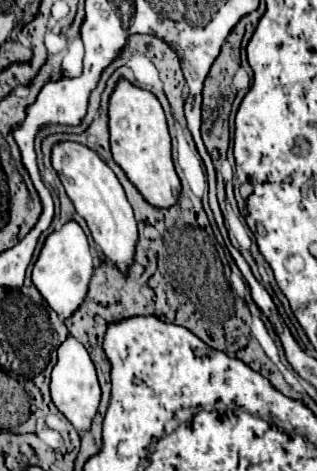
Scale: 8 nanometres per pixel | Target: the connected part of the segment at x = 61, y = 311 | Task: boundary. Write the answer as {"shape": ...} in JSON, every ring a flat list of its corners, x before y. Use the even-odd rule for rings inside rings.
{"shape":[[68,220,66,224,62,224,62,228,54,230,44,240,40,256,32,268,32,282,44,296,44,300,50,304,50,308,58,312,60,318,68,318,82,304,92,270,94,270,94,258,88,246,88,238,84,230,78,226,78,222]]}

